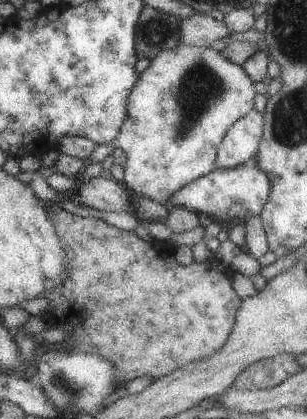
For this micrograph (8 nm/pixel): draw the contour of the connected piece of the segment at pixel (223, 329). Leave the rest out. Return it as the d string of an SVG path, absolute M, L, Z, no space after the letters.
M57 208L57 210L49 210L49 220L53 223L53 226L57 230L57 236L63 244L63 250L67 252L66 264L67 264L67 280L53 288L51 292L45 292L43 296L51 300L51 308L49 311L63 312L61 308L67 306L67 314L69 310L83 310L81 312L81 326L75 328L73 336L66 339L66 342L73 342L73 351L81 351L82 353L93 353L99 354L104 359L113 360L113 366L116 370L116 384L125 384L128 381L148 374L155 379L169 374L174 371L177 367L182 367L187 363L193 362L195 359L202 359L205 355L210 355L212 352L218 351L219 348L226 343L227 337L233 328L234 322L236 321L236 312L238 311L239 305L242 303L242 298L235 292L232 285L231 278L227 278L223 272L219 270L213 270L211 265L207 262L193 262L189 265L181 265L175 259L173 254L159 254L151 242L143 240L140 236L137 236L133 231L124 231L114 226L111 226L108 222L103 219L96 219L91 217L81 217L74 215L67 211L65 208Z

